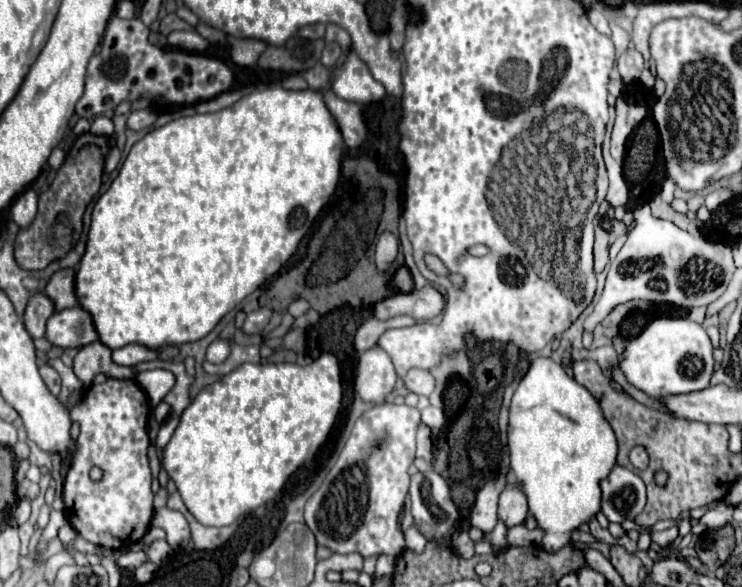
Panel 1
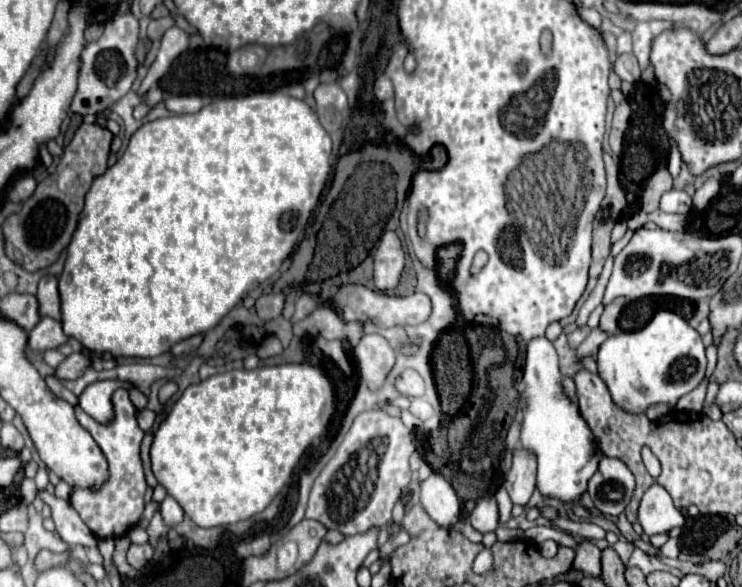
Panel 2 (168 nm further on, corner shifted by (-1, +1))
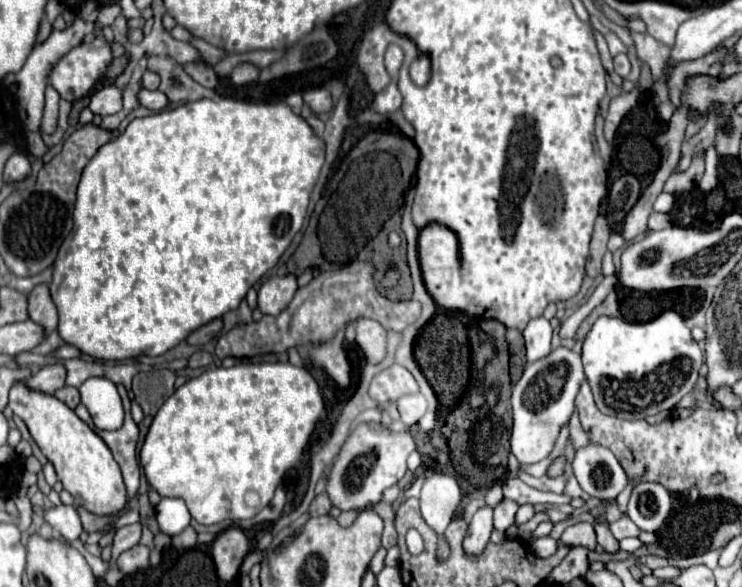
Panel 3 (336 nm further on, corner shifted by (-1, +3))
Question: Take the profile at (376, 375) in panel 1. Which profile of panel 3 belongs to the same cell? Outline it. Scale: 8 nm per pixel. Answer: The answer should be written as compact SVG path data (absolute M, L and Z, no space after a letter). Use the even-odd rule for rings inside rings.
M359 319L357 321L357 341L355 341L365 359L373 365L381 363L387 355L387 331L373 319Z

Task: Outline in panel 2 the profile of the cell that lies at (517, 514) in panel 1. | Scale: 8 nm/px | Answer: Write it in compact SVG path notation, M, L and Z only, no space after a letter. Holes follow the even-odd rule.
M523 447L513 449L513 467L505 475L505 489L511 495L513 503L527 505L533 491L535 491L535 475L537 475L537 461L533 459L531 451Z

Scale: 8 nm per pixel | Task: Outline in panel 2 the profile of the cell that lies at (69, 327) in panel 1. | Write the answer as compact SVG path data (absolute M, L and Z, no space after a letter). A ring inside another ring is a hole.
M43 317L29 333L27 333L27 349L33 351L47 351L57 349L67 341L67 335L63 333L63 327L59 321Z

